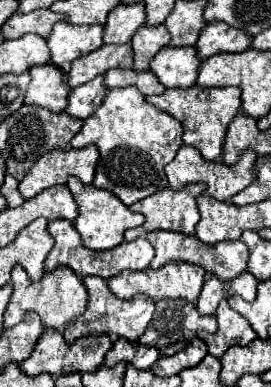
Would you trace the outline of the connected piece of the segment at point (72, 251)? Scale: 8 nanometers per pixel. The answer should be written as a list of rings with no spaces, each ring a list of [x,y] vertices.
[[[58,219],[58,221],[50,221],[48,223],[48,233],[50,237],[54,239],[54,247],[52,251],[48,253],[46,261],[44,261],[44,271],[54,271],[56,267],[70,267],[78,277],[86,277],[86,275],[98,275],[102,279],[110,279],[114,275],[118,275],[120,271],[124,269],[138,269],[138,271],[144,271],[150,267],[150,261],[154,259],[154,249],[152,245],[148,243],[146,237],[140,237],[136,241],[130,241],[130,243],[120,243],[118,247],[114,249],[108,249],[108,251],[92,251],[92,249],[86,249],[82,245],[82,239],[78,235],[78,231],[74,229],[72,221],[64,221],[64,219]]]

